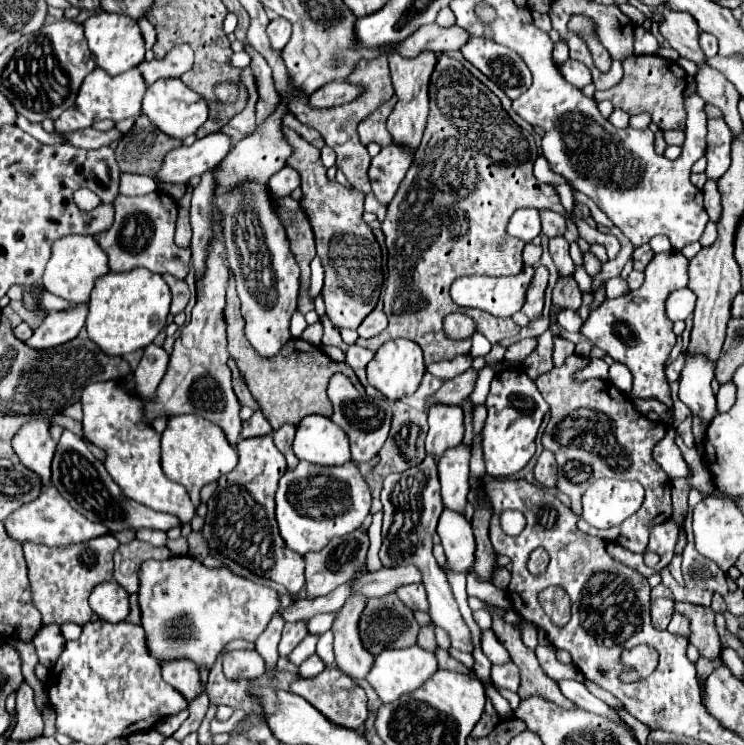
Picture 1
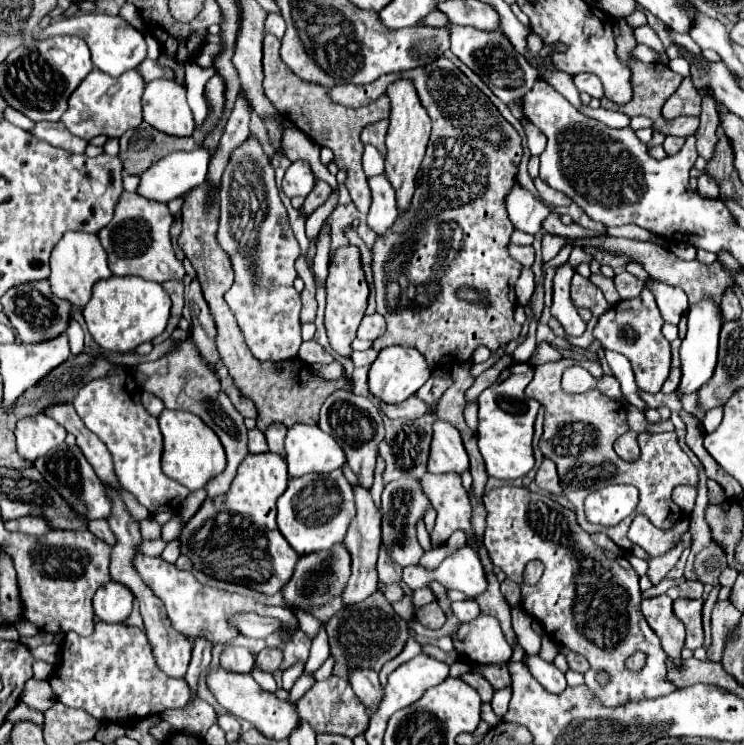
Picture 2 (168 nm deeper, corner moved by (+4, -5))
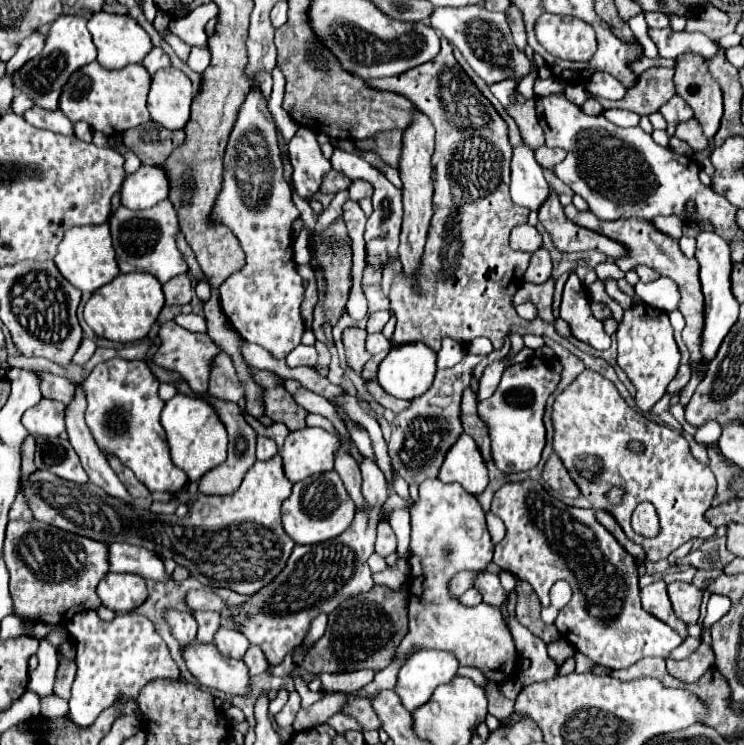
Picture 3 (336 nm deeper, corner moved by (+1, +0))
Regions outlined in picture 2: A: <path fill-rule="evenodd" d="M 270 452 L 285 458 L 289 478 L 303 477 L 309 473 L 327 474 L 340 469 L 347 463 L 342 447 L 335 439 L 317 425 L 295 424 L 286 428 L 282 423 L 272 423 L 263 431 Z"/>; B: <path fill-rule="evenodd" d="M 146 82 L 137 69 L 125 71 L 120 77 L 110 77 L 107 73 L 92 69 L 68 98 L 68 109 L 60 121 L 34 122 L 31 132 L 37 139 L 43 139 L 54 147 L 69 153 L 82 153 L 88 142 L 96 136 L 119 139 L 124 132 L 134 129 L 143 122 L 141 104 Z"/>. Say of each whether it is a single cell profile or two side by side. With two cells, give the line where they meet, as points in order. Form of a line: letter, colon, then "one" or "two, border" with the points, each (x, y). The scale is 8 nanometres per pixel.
A: two, border (287, 428), (284, 437), (285, 457)
B: two, border (60, 120), (74, 134), (87, 142)

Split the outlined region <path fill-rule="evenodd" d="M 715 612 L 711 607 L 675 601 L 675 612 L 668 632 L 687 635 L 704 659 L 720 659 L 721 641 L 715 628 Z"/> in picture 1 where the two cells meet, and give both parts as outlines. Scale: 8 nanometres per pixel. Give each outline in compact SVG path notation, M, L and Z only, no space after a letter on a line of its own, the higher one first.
M675 601L675 611L690 622L689 642L704 659L720 659L721 641L715 628L715 612L711 607L697 606L689 602Z
M677 611L673 612L673 617L671 622L668 624L668 632L676 633L678 635L689 635L690 622L686 616L678 613Z

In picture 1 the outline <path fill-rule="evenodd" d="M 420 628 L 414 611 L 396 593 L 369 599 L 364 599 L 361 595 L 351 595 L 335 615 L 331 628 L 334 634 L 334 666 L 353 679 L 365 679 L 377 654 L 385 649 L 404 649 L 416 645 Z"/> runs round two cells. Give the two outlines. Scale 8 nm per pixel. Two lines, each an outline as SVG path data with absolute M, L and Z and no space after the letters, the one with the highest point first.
M396 593L383 598L369 598L360 617L359 633L362 644L370 655L376 657L385 649L404 649L416 645L420 626L414 611L408 608Z
M351 595L335 615L331 628L334 634L334 666L353 679L365 679L375 657L364 648L359 633L360 617L366 601L361 595Z

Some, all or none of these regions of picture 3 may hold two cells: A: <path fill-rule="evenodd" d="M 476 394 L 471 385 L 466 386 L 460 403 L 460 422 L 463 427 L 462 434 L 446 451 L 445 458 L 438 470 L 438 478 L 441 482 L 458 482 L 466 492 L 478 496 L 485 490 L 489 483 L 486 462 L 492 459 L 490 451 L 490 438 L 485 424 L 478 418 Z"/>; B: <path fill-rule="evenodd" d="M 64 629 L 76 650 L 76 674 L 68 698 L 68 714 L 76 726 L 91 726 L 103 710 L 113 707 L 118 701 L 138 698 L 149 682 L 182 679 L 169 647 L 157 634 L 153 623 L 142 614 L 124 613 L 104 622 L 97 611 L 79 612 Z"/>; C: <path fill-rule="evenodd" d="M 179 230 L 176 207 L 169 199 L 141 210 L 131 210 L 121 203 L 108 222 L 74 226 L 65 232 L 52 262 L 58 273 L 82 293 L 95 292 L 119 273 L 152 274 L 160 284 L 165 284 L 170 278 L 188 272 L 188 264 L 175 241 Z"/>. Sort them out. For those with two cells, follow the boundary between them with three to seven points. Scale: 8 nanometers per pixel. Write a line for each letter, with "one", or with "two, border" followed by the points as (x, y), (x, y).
A: two, border (462, 432), (464, 431), (474, 441), (480, 456), (485, 462)
B: one
C: two, border (108, 222), (112, 248), (120, 272)

